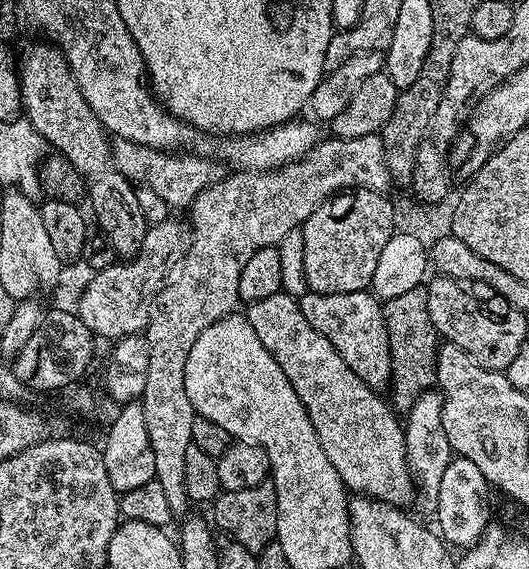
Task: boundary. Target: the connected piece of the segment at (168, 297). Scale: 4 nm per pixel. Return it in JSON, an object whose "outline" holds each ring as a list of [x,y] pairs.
{"outline":[[[378,134],[352,139],[323,137],[312,151],[305,153],[305,157],[284,162],[272,171],[229,173],[223,180],[197,193],[189,206],[191,227],[189,223],[189,242],[186,244],[181,266],[174,278],[159,292],[145,332],[149,349],[149,373],[145,373],[145,389],[141,402],[145,413],[145,429],[149,433],[149,445],[153,445],[155,479],[161,489],[165,489],[165,498],[169,500],[172,516],[183,517],[189,511],[189,498],[183,484],[185,453],[193,446],[193,421],[197,418],[189,401],[189,393],[185,393],[185,357],[189,357],[193,341],[197,341],[197,337],[201,337],[205,329],[236,310],[235,303],[240,302],[239,282],[241,269],[245,269],[245,261],[249,261],[249,257],[253,257],[257,249],[276,246],[285,237],[285,233],[300,230],[304,221],[313,213],[313,209],[317,209],[332,195],[357,187],[386,192],[391,186],[391,174],[385,165],[383,136]]]}

